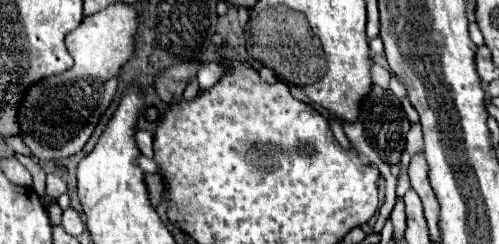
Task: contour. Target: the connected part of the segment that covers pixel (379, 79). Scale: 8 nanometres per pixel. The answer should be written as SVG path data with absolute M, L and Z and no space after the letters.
M374 65L374 67L372 67L372 81L374 81L374 85L380 85L380 87L388 89L390 77L392 77L392 73L390 73L388 69L384 69L384 67L380 67L380 65Z

